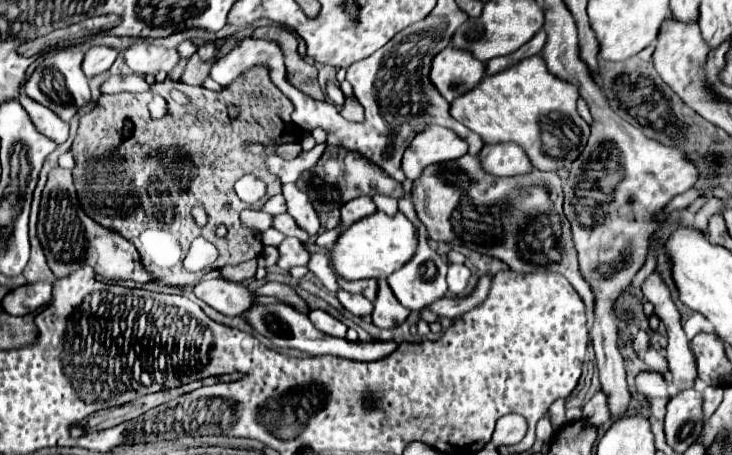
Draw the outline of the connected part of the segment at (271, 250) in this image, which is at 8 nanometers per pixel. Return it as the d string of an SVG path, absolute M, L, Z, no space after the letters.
M264 247L264 251L262 251L262 255L260 255L258 261L260 261L262 267L276 265L276 261L278 261L278 249L276 247Z

